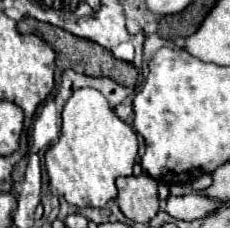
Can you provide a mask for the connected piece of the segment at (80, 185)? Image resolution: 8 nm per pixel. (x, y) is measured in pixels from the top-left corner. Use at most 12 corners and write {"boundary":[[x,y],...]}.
{"boundary":[[84,87],[44,159],[50,187],[104,207],[132,175],[136,133]]}

